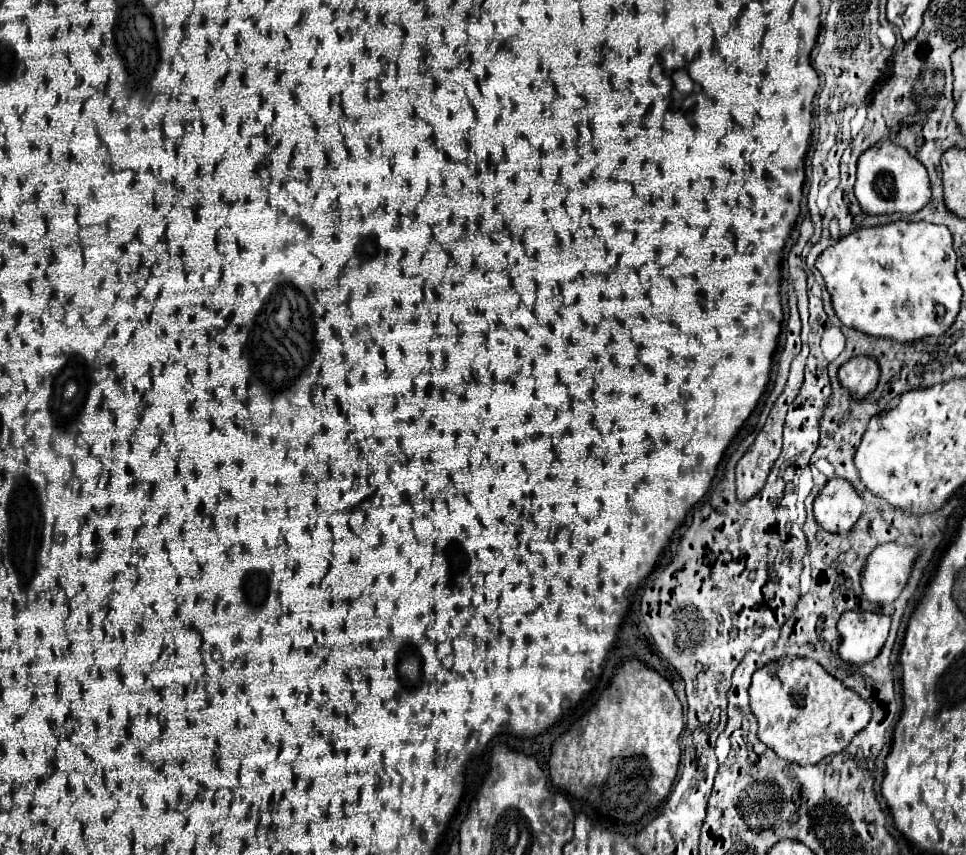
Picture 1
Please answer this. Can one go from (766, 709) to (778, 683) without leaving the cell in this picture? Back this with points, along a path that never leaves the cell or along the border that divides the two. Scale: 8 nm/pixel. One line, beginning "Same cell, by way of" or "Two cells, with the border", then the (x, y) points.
Same cell, by way of (773, 696)

